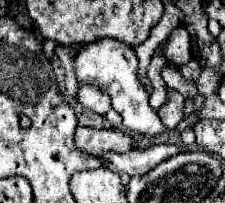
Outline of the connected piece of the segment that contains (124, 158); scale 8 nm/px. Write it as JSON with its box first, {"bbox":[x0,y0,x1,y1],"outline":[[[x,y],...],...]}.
{"bbox":[103,145,179,175],"outline":[[[151,145],[147,149],[131,149],[127,153],[113,153],[103,155],[107,163],[113,163],[119,171],[127,175],[145,175],[165,159],[179,153],[179,147],[175,145]]]}

